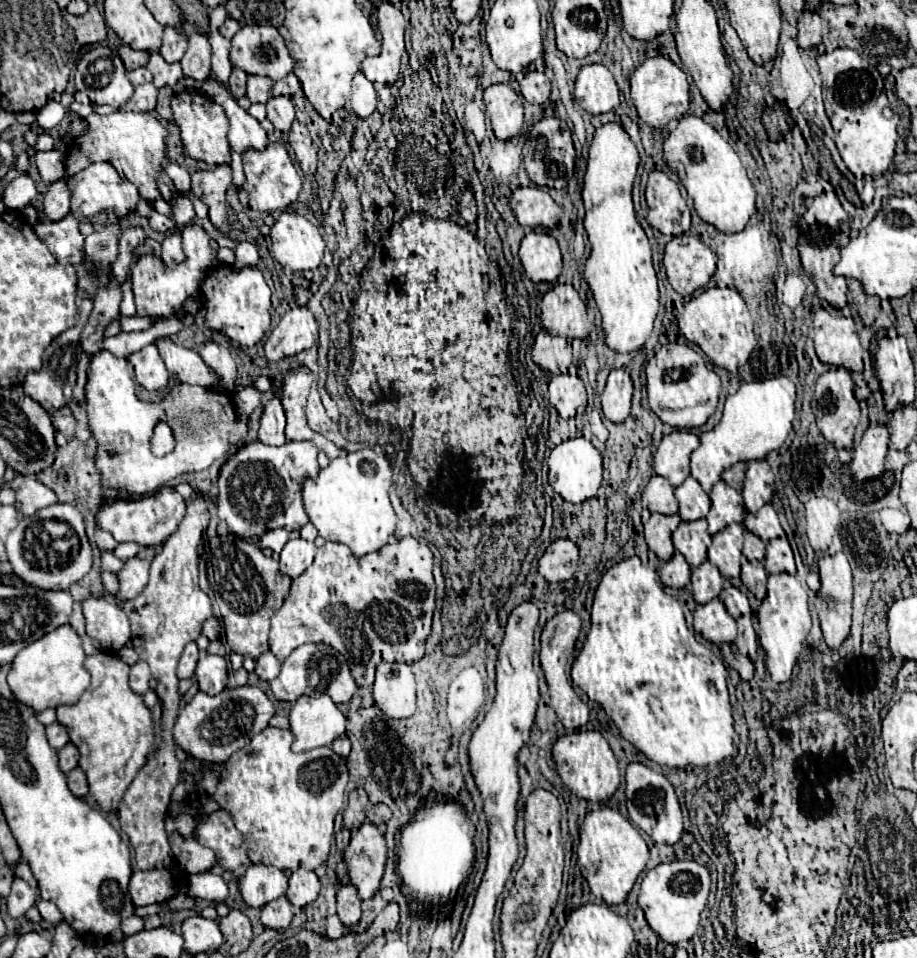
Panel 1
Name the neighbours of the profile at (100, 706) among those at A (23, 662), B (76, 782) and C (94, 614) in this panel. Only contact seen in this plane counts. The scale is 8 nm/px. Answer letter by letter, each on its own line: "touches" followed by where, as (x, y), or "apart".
A: touches (84, 691)
B: touches (86, 778)
C: touches (110, 650)

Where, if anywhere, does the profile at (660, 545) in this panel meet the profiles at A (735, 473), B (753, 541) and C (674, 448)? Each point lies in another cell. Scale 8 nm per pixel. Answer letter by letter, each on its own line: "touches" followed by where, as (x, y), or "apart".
A: apart
B: apart
C: apart

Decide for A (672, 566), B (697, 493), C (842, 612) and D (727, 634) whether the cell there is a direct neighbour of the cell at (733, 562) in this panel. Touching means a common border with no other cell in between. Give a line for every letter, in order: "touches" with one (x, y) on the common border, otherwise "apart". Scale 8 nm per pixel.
A: apart
B: apart
C: apart
D: apart

